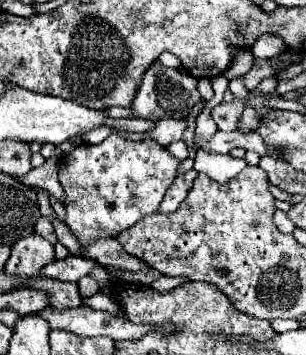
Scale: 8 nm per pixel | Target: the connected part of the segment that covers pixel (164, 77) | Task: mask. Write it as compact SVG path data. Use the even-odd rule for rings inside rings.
M156 61L142 79L142 85L138 89L138 95L132 103L132 111L134 117L140 119L150 119L150 121L160 121L164 117L172 117L172 119L186 119L192 111L192 107L200 101L200 93L198 93L198 79L192 79L186 73L180 73L178 69L166 69L160 67L160 63Z

